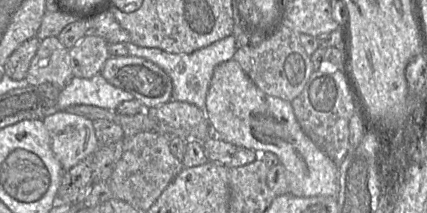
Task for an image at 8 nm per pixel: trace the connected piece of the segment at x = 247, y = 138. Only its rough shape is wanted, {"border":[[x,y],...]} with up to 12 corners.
{"border":[[235,60],[214,68],[215,136],[274,153],[288,193],[337,197],[338,166],[291,102]]}

